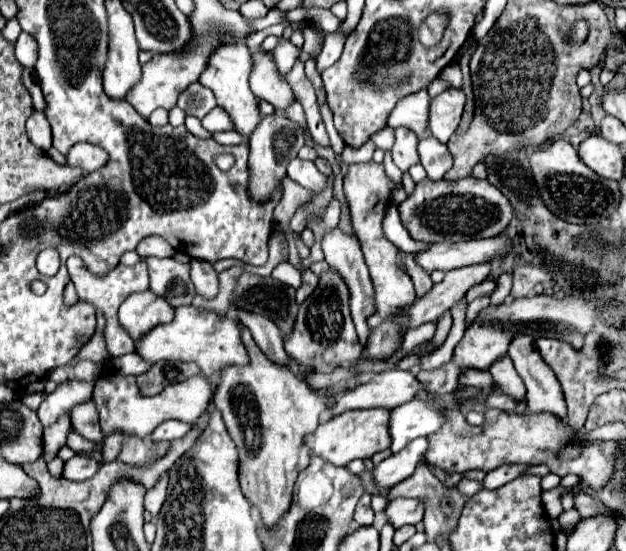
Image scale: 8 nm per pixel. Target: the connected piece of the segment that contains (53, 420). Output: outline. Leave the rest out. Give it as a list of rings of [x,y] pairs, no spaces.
[[[70,380],[58,384],[52,394],[46,394],[38,408],[38,418],[44,426],[44,458],[52,460],[56,452],[66,444],[70,430],[70,408],[82,400],[92,398],[92,384]]]

